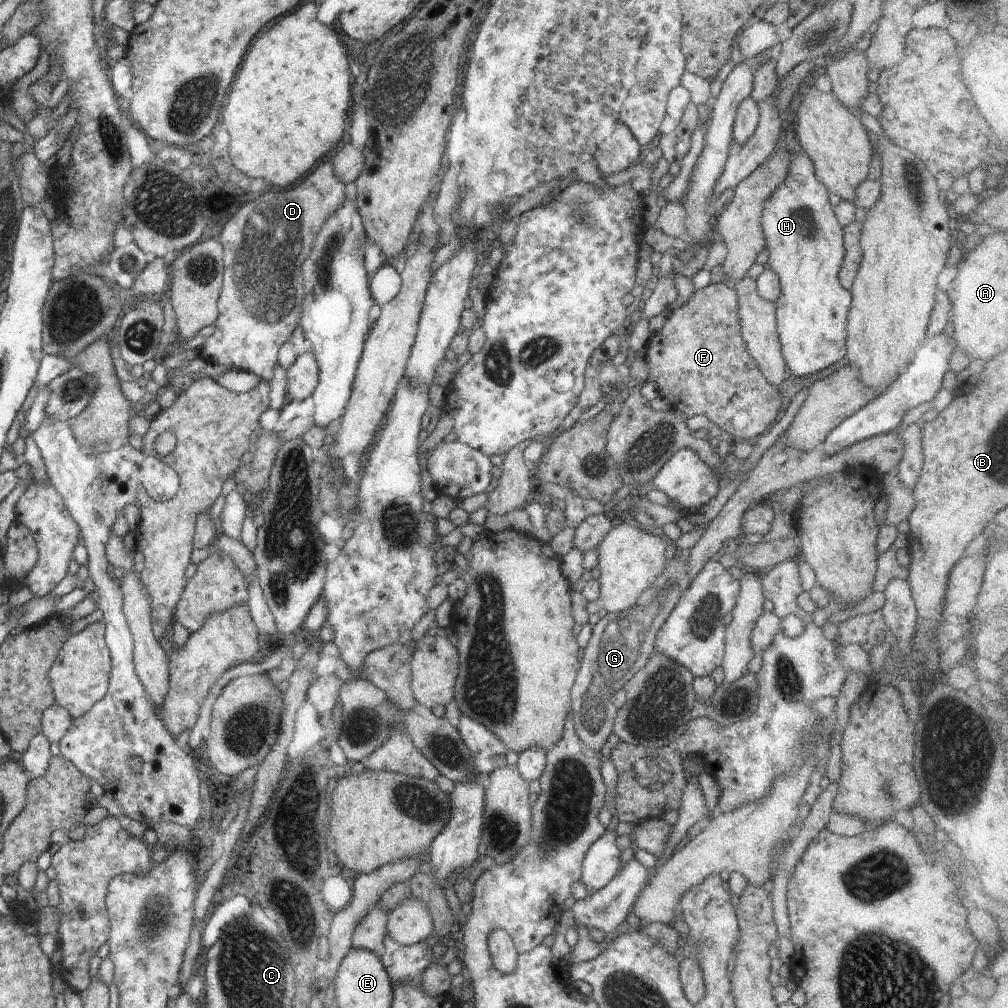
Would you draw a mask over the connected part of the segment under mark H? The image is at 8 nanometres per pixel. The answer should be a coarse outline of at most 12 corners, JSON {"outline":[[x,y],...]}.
{"outline":[[802,150],[761,212],[787,368],[847,356],[843,226]]}

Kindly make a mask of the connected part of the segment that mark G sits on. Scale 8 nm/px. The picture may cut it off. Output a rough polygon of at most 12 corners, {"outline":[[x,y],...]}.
{"outline":[[688,557],[666,561],[634,606],[608,613],[571,690],[574,732],[600,751],[612,694],[653,655],[687,588]]}

